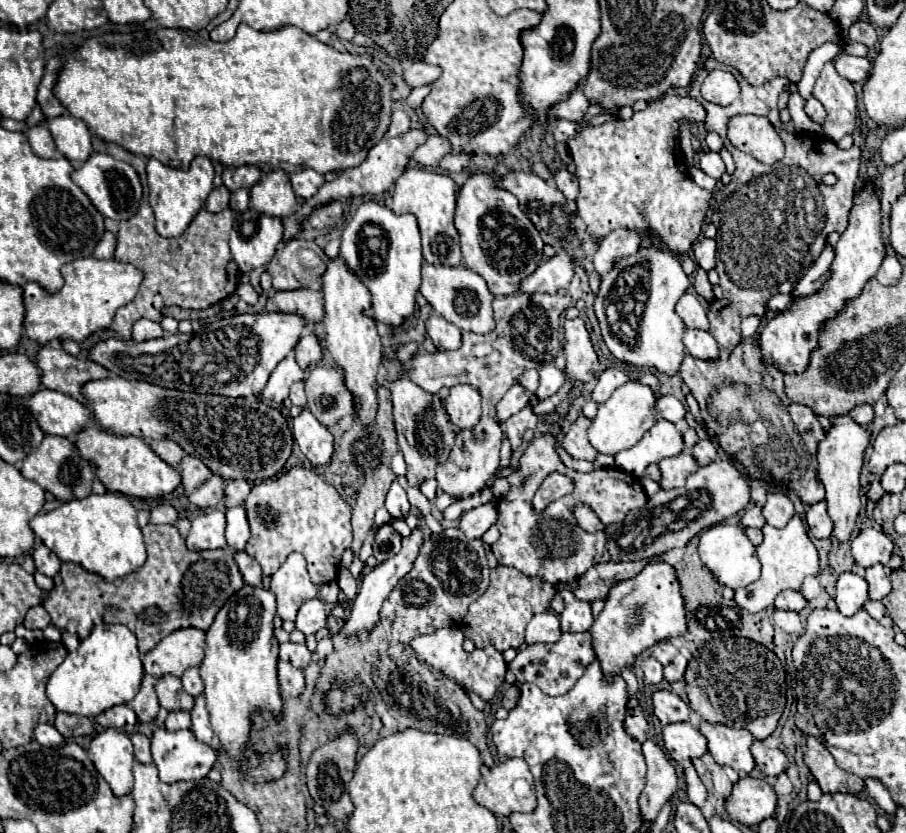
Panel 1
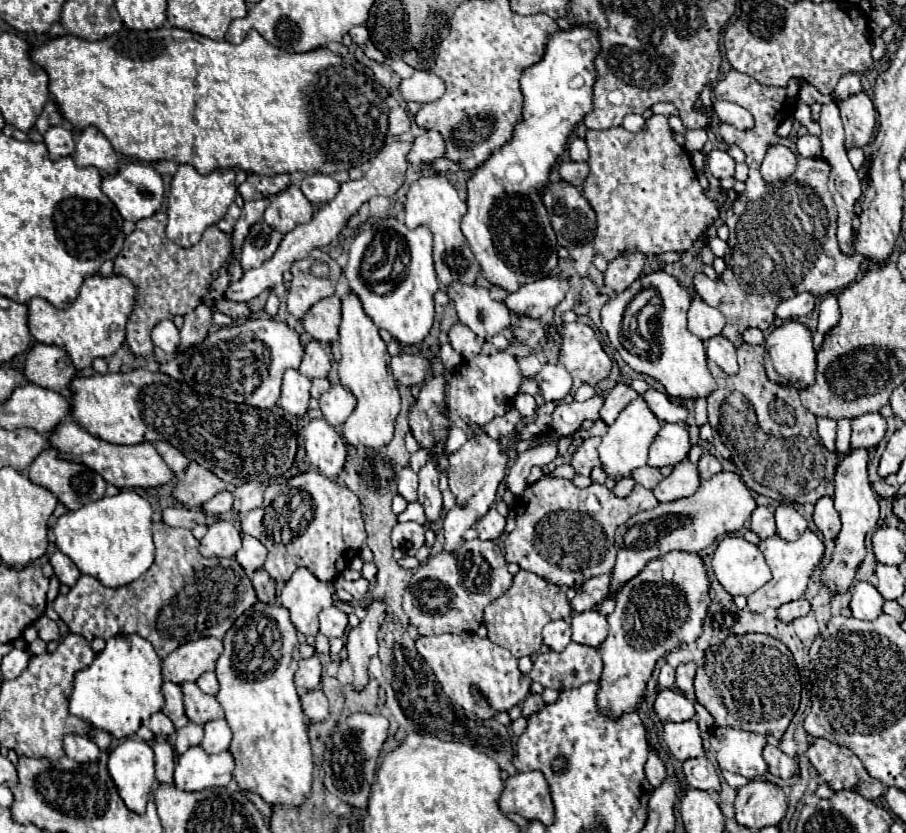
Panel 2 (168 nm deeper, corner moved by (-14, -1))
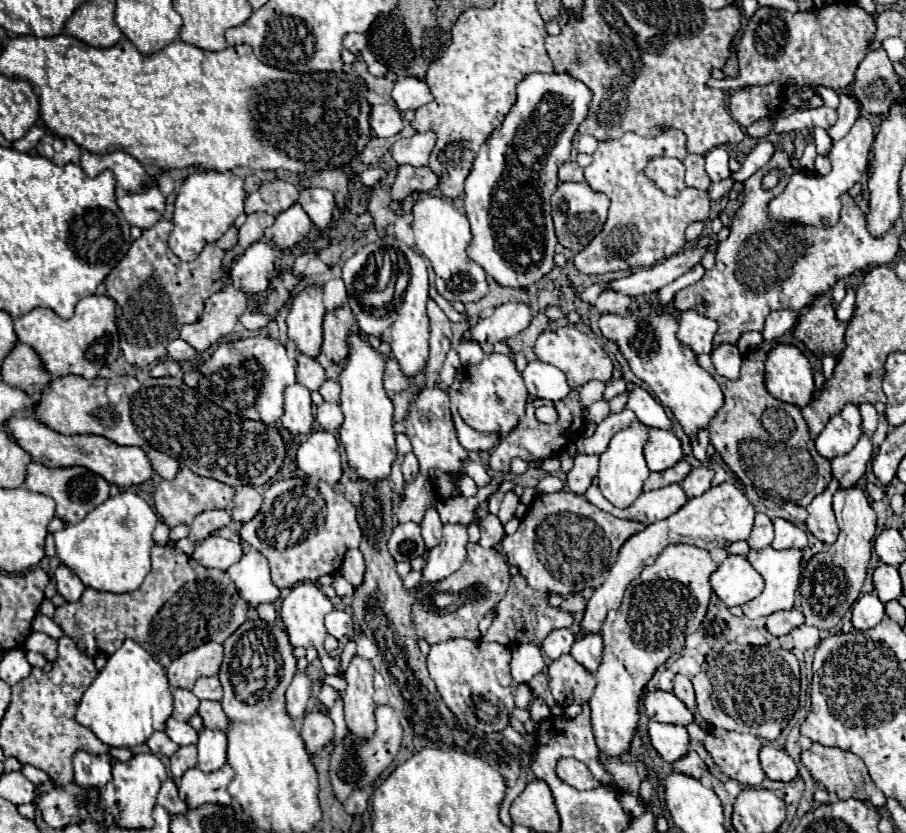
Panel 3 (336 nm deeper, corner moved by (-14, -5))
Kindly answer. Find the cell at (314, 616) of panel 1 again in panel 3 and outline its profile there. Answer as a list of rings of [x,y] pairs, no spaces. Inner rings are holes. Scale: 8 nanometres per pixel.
[[[332,610],[326,616],[326,630],[328,634],[332,634],[338,640],[350,640],[354,636],[354,622],[352,616],[344,610]]]

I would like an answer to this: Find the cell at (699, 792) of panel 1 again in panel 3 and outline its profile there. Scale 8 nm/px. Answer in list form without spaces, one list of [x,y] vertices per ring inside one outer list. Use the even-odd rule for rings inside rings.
[[[690,750],[686,756],[682,756],[682,760],[674,762],[674,768],[682,774],[690,774],[694,778],[700,778],[702,770],[704,770],[704,762],[700,760],[700,756],[694,750]]]

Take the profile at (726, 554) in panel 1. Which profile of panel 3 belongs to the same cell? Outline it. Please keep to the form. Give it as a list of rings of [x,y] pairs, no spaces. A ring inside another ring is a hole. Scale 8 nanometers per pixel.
[[[728,556],[720,568],[710,576],[714,594],[728,606],[742,606],[756,598],[762,588],[762,576],[742,556]]]

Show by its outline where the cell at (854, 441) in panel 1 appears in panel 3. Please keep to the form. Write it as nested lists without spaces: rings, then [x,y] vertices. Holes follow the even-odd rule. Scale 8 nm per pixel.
[[[858,486],[846,490],[838,488],[832,506],[840,526],[838,540],[828,548],[828,558],[812,556],[808,560],[798,588],[800,610],[804,612],[806,626],[814,626],[818,630],[834,630],[850,606],[858,600],[870,562],[872,538],[876,532],[876,512],[870,508],[868,496]]]

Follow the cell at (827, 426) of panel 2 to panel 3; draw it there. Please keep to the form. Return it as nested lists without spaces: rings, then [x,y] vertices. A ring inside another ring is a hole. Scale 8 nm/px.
[[[833,478],[828,488],[822,494],[818,494],[806,508],[808,510],[806,526],[824,544],[834,544],[838,538],[838,524],[832,510],[832,496],[838,488],[839,483]]]

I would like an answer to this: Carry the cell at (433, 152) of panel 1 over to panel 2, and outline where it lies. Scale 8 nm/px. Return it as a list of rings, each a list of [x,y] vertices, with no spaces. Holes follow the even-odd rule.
[[[428,130],[414,140],[412,150],[408,152],[408,160],[412,164],[428,164],[442,158],[444,154],[446,154],[446,142],[442,140],[442,134]]]

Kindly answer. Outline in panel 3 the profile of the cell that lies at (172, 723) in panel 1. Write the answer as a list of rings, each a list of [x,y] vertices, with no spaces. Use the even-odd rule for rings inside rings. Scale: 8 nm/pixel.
[[[180,746],[180,750],[176,754],[172,754],[170,758],[170,772],[174,778],[182,778],[182,774],[190,768],[196,766],[196,746]]]

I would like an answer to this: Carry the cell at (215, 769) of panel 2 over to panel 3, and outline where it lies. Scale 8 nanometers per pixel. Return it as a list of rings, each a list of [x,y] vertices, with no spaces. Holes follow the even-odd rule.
[[[226,764],[218,772],[206,774],[198,768],[190,768],[180,784],[178,792],[180,798],[188,804],[188,808],[198,808],[202,804],[218,804],[218,806],[230,806],[232,798],[228,794],[228,784],[234,778],[234,770]]]

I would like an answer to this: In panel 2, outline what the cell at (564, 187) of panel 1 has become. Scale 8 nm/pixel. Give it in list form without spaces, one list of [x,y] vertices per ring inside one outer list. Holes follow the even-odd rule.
[[[562,162],[558,172],[560,172],[560,178],[564,182],[568,182],[568,184],[572,184],[576,188],[582,188],[582,184],[584,184],[584,180],[588,176],[588,164],[586,162],[582,162],[582,164],[578,164],[578,162]]]

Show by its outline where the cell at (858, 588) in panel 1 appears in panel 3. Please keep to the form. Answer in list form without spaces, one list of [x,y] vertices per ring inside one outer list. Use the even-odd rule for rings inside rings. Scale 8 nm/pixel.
[[[862,594],[852,604],[852,624],[856,630],[870,630],[884,618],[884,604],[874,594]]]

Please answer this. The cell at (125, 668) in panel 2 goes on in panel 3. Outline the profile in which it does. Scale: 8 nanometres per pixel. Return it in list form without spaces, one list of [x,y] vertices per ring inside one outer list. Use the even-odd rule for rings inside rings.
[[[126,640],[110,658],[108,664],[104,666],[104,670],[98,674],[98,678],[88,686],[88,690],[84,692],[80,704],[78,704],[78,712],[76,712],[76,720],[90,728],[106,746],[110,748],[134,748],[144,744],[152,732],[156,730],[166,730],[166,720],[172,714],[172,692],[168,686],[168,678],[166,678],[166,670],[134,640]]]

